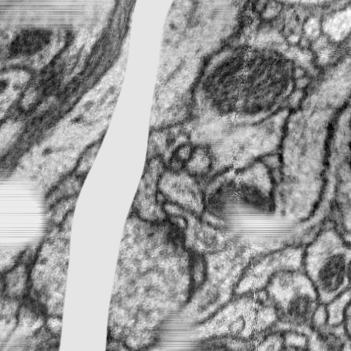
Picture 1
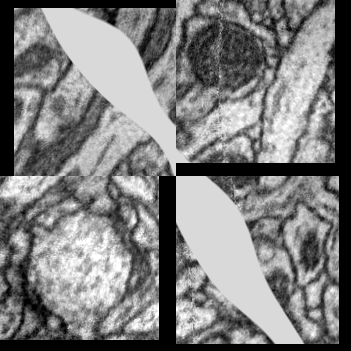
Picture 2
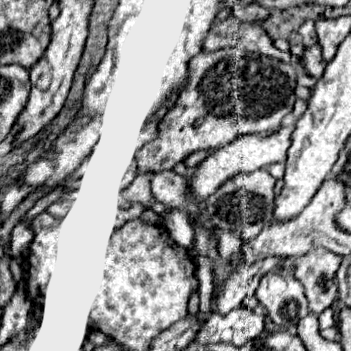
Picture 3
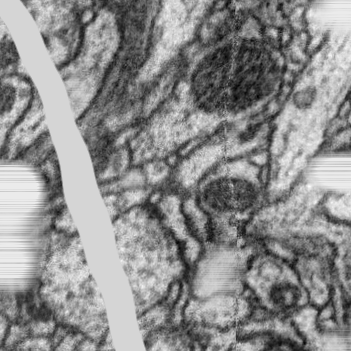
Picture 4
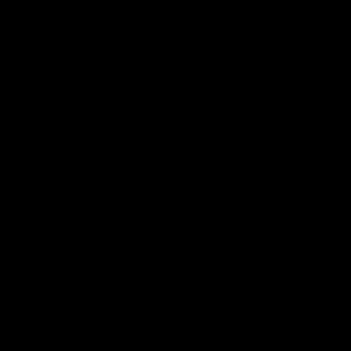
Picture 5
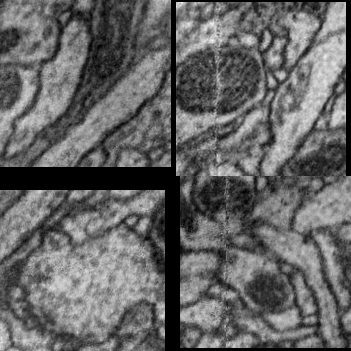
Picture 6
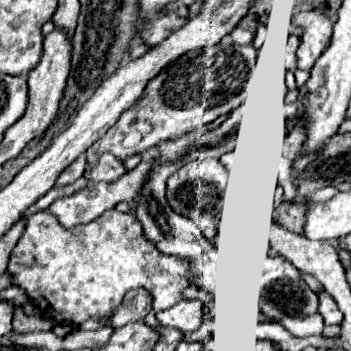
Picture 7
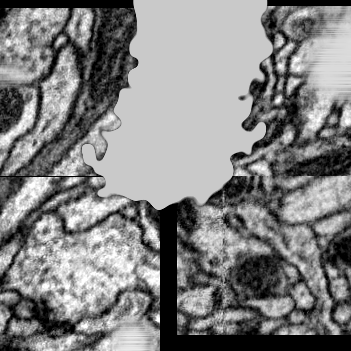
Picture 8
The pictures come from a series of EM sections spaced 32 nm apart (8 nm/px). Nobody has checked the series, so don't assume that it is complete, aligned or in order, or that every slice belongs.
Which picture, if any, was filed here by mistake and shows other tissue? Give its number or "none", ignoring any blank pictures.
none

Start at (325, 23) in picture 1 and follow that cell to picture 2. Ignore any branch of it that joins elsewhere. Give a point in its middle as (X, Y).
(298, 7)

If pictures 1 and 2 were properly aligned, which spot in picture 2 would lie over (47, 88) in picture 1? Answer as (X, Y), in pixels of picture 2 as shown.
(62, 108)

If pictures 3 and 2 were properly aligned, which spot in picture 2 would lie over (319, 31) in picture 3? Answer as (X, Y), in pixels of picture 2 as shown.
(284, 5)

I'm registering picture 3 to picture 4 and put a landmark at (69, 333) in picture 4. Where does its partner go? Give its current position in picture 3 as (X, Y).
(105, 340)

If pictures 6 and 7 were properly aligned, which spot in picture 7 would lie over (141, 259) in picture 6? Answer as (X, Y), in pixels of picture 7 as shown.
(136, 244)

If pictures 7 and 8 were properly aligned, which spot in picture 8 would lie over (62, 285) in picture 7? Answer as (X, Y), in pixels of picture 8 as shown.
(59, 287)

